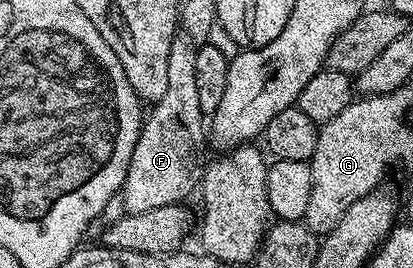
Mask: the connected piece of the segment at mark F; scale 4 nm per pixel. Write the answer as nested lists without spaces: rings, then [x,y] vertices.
[[[176,37],[173,49],[169,49],[169,86],[163,96],[146,112],[143,129],[139,132],[139,140],[133,149],[133,157],[129,161],[127,176],[123,182],[123,209],[128,215],[146,213],[158,206],[182,204],[191,190],[196,190],[197,176],[201,171],[199,155],[195,146],[199,138],[205,135],[205,117],[201,113],[201,100],[197,98],[197,61],[195,60],[196,44],[186,37]]]

